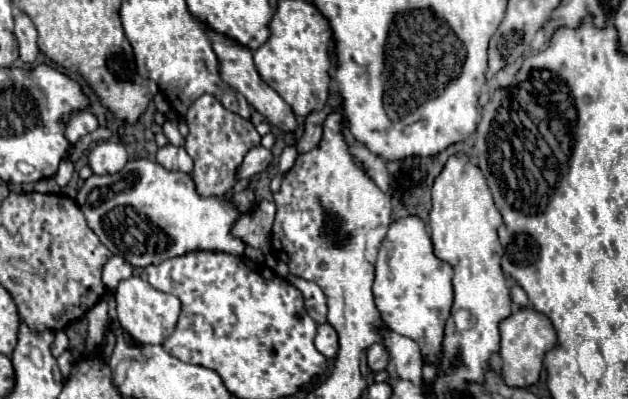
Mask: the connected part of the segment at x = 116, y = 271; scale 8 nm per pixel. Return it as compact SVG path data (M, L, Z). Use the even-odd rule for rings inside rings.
M110 257L102 269L102 283L108 289L116 289L122 279L128 279L132 275L134 275L134 267L130 263L126 263L122 257Z

